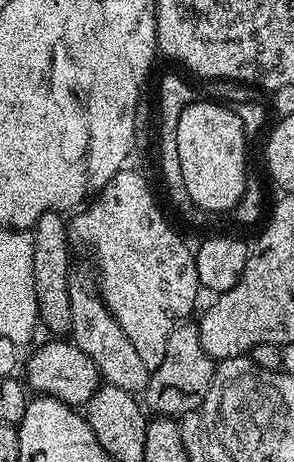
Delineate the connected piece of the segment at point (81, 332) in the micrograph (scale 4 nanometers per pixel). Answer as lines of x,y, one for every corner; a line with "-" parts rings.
75,270
70,276
68,285
68,301
72,301
72,325
69,338
82,350
92,357
92,365
96,365
99,376
105,382
116,385
116,389
124,389
131,393
145,392
150,380
151,368
144,365
140,353
136,353
136,345
128,341
128,333
120,329
114,315
106,308
106,302
96,286
93,274

